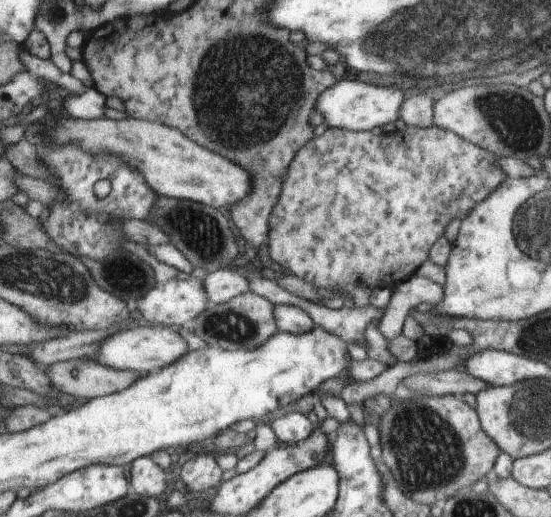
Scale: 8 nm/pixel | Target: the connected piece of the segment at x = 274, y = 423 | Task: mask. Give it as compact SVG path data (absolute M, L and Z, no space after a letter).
M291 412L277 419L269 418L267 422L276 437L277 444L281 445L311 439L311 435L317 430L307 416L299 412Z

